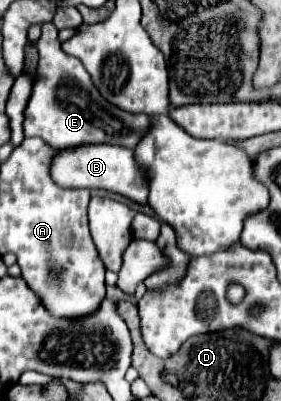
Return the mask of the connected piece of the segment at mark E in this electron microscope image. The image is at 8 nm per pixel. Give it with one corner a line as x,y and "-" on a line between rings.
54,24
42,26
42,36
36,42
36,48
40,52
40,60
36,68
36,82
24,110
26,138
38,136
54,148
70,148
94,142
110,142
124,148
134,148
138,144
142,134
146,134
150,118
146,114
124,112
106,102
92,84
82,62
60,48
58,30

